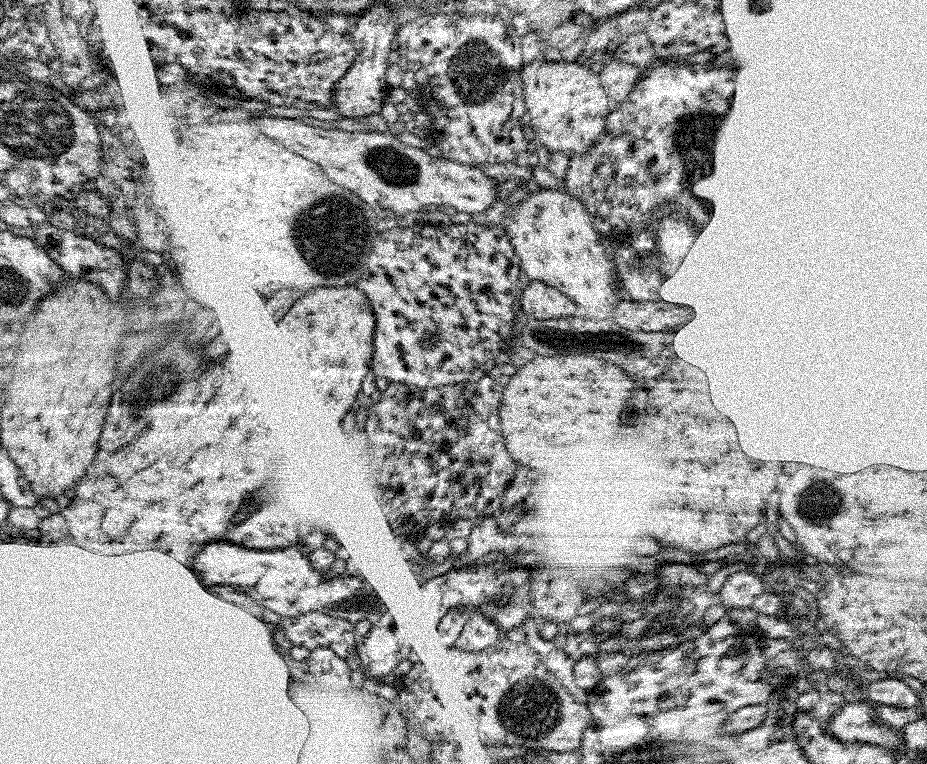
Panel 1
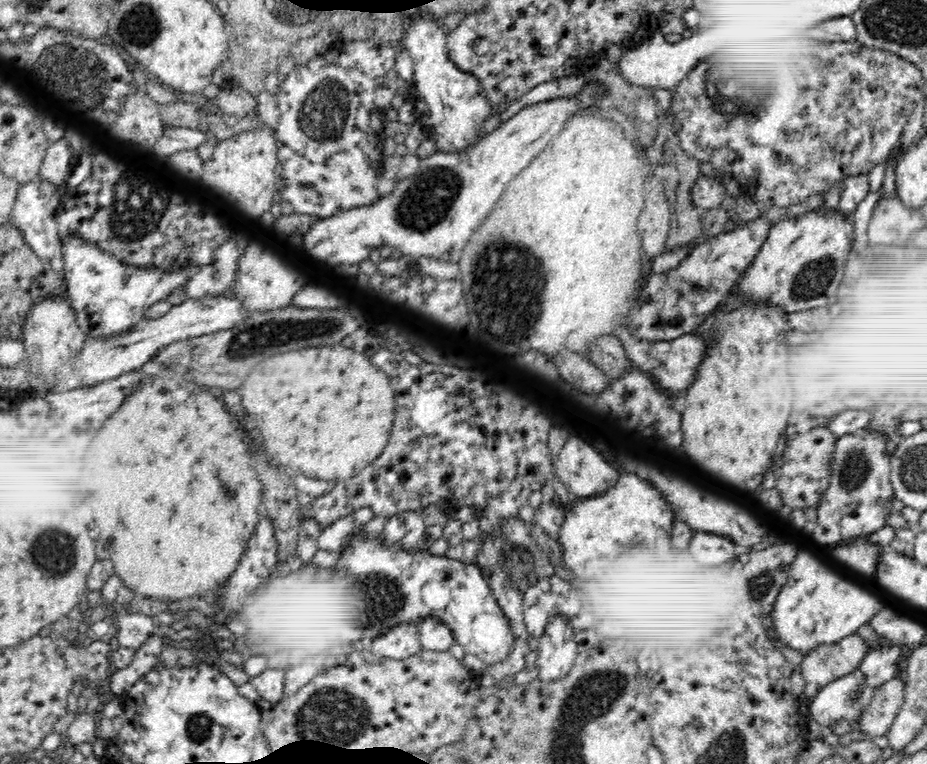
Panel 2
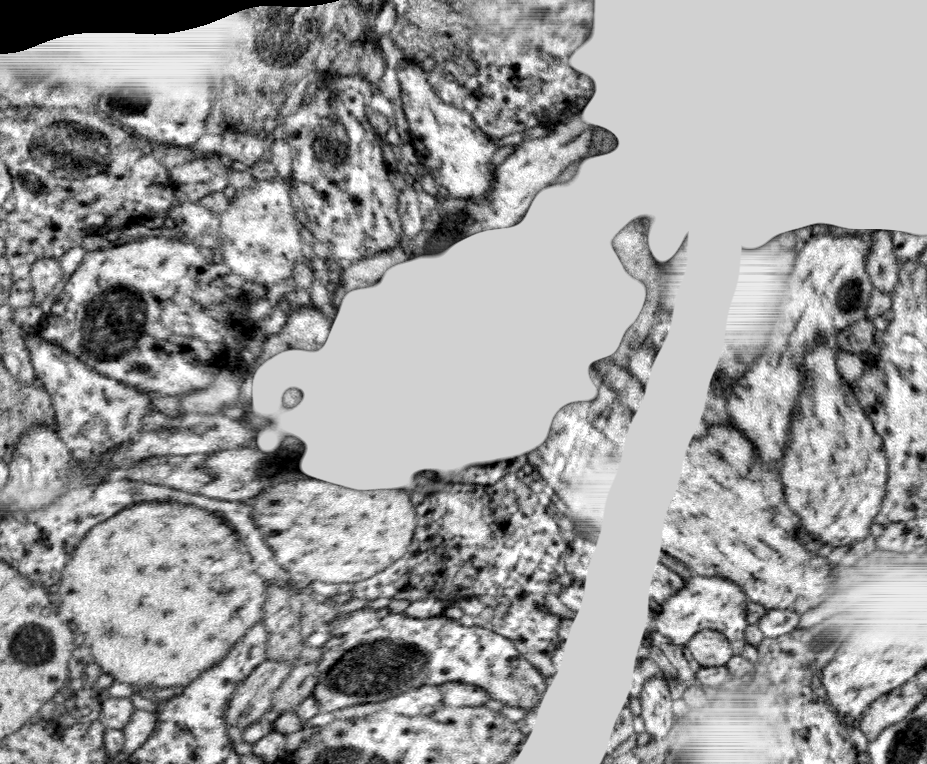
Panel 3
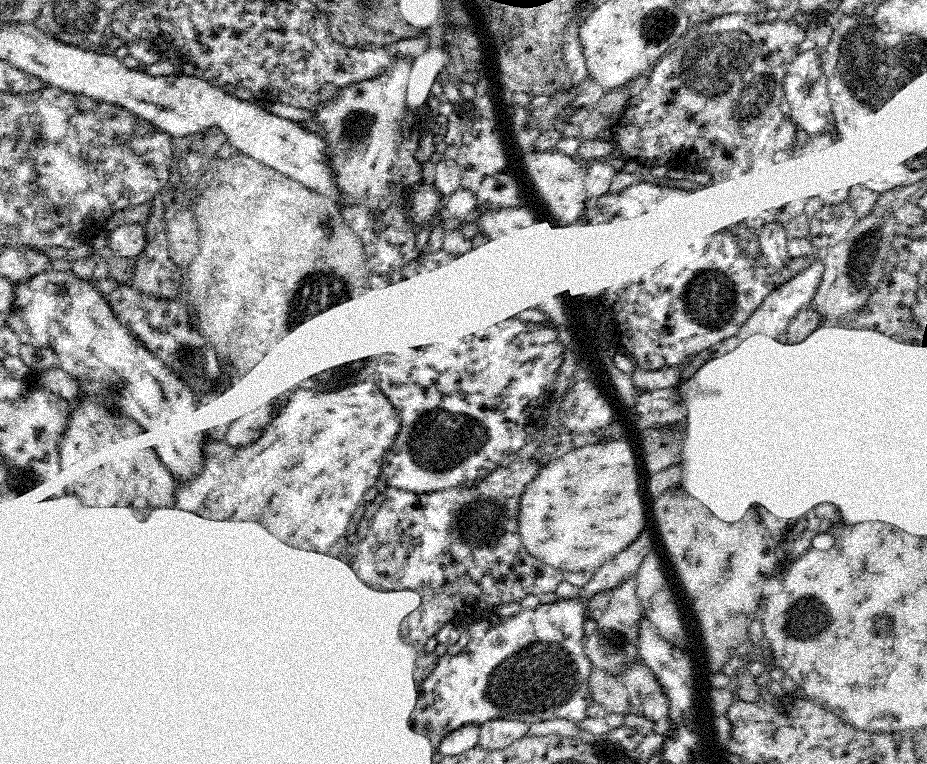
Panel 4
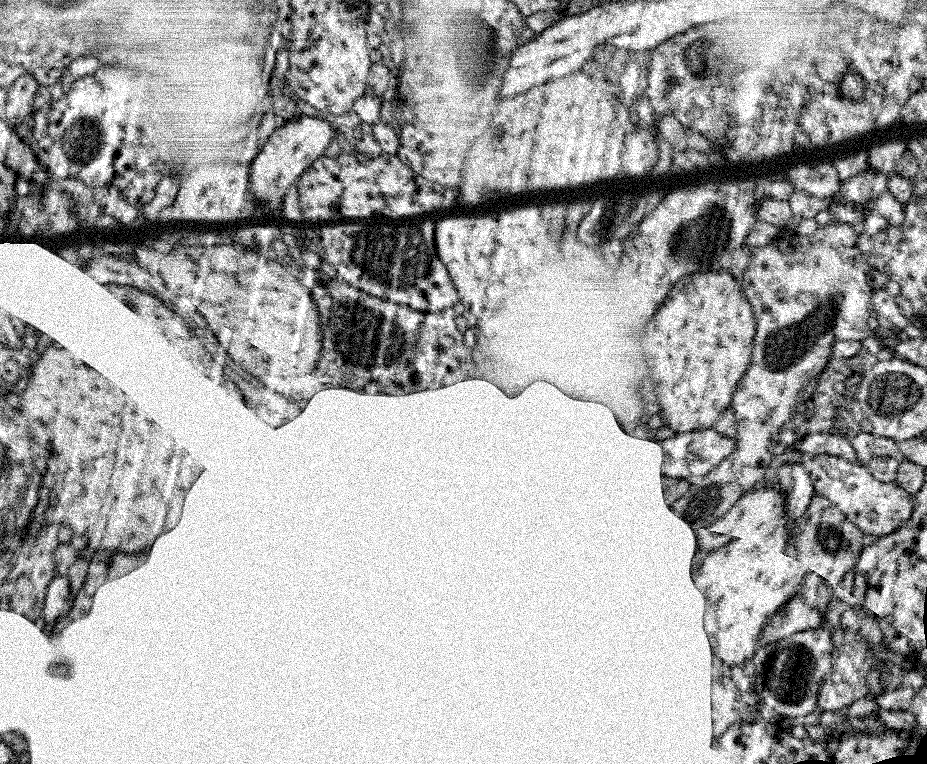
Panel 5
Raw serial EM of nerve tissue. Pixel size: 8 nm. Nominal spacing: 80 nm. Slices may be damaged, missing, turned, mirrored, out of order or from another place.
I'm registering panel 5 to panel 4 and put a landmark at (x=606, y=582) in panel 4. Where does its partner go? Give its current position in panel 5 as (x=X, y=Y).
(x=271, y=412)

